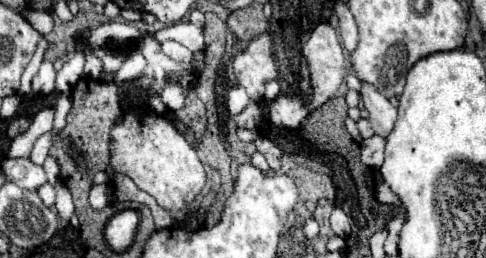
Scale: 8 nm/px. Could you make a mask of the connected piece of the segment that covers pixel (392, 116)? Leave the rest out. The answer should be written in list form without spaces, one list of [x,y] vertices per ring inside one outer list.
[[[360,82],[360,84],[362,84],[360,96],[368,110],[368,120],[374,128],[374,132],[386,138],[390,134],[390,130],[394,128],[398,112],[388,102],[388,98],[382,92],[378,92],[378,88],[372,88],[372,84],[366,84],[366,82]]]

